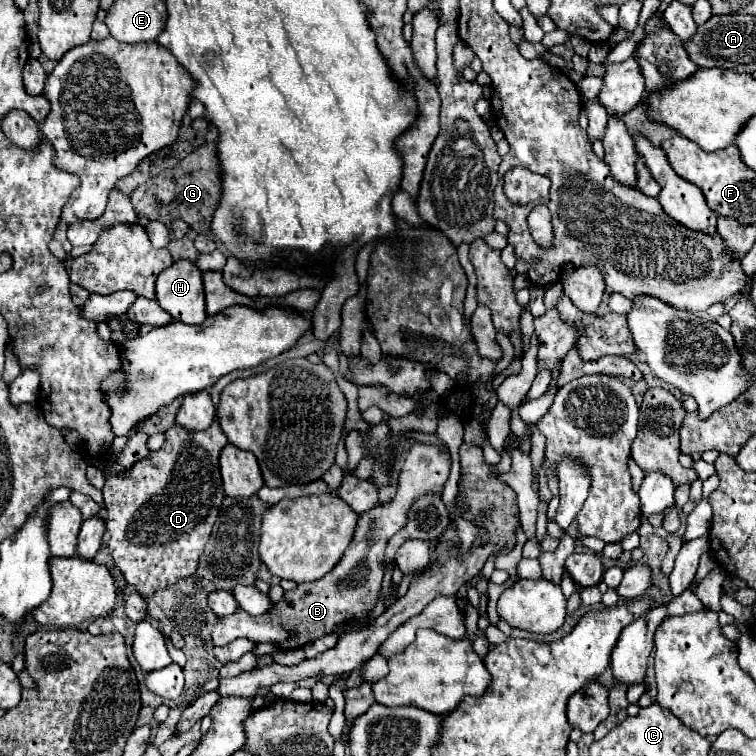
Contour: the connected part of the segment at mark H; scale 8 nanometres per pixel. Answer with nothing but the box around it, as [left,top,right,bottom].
[156,259,208,323]

